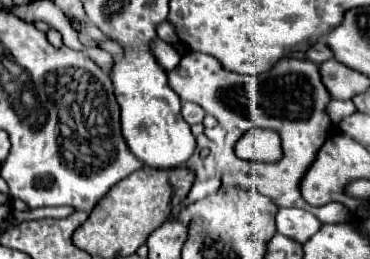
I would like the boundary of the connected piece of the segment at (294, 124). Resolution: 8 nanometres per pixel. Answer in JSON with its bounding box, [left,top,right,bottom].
[169,53,349,243]

